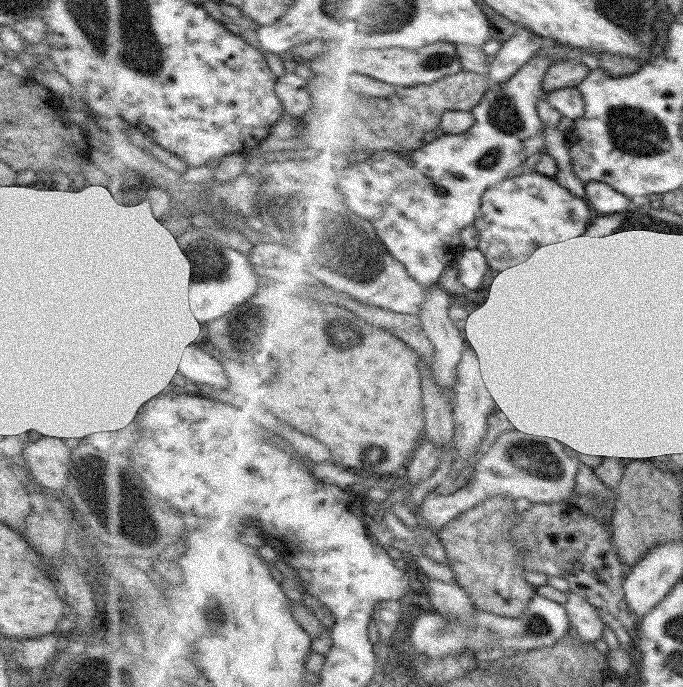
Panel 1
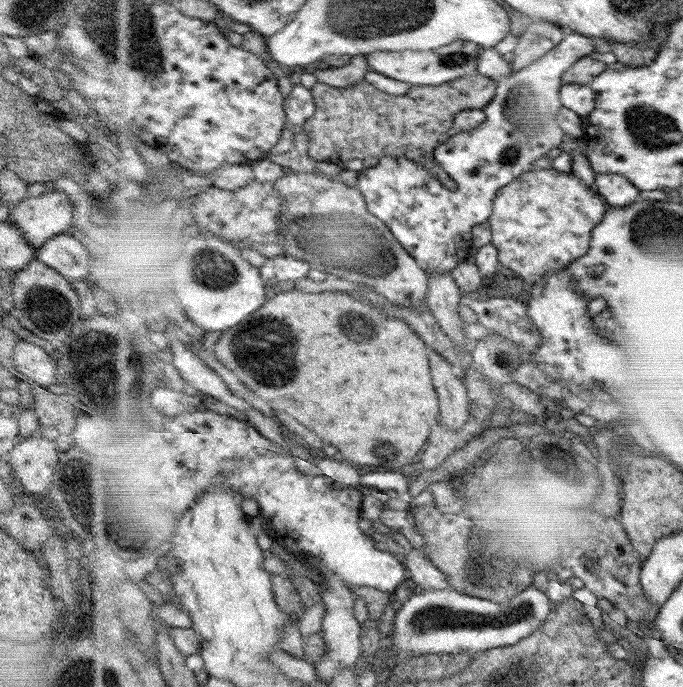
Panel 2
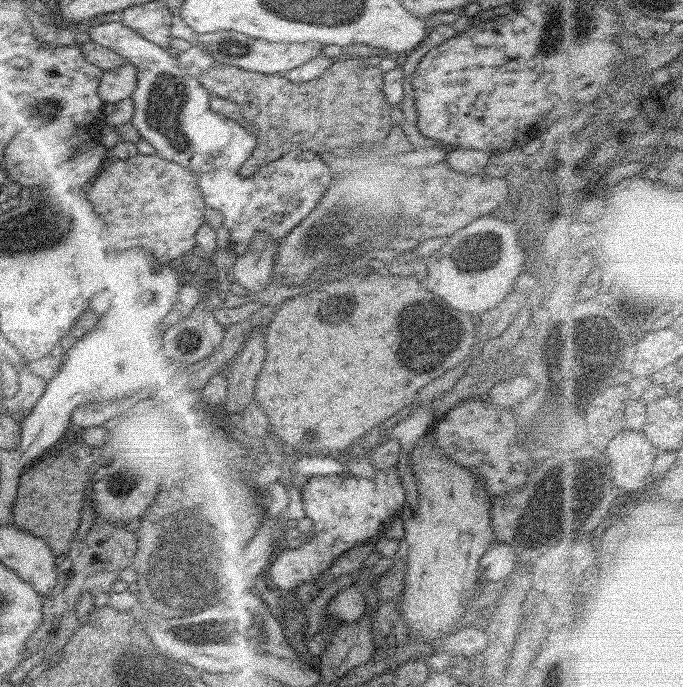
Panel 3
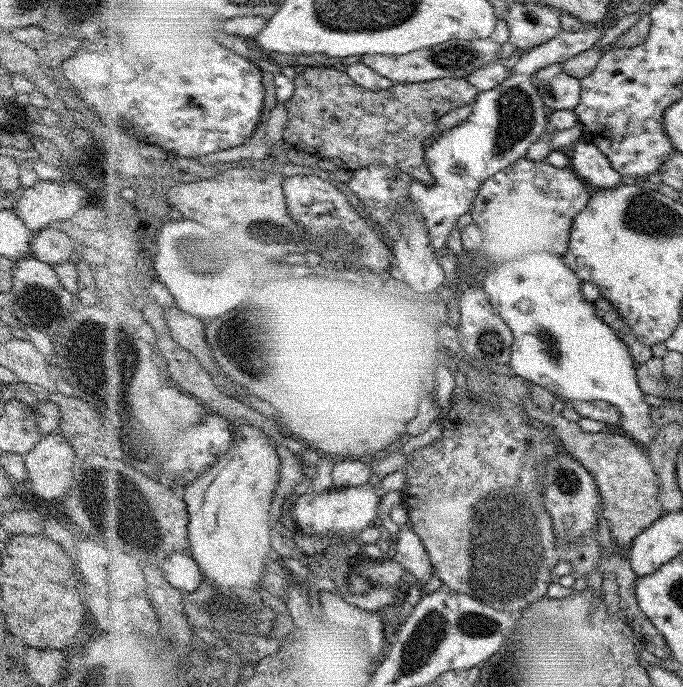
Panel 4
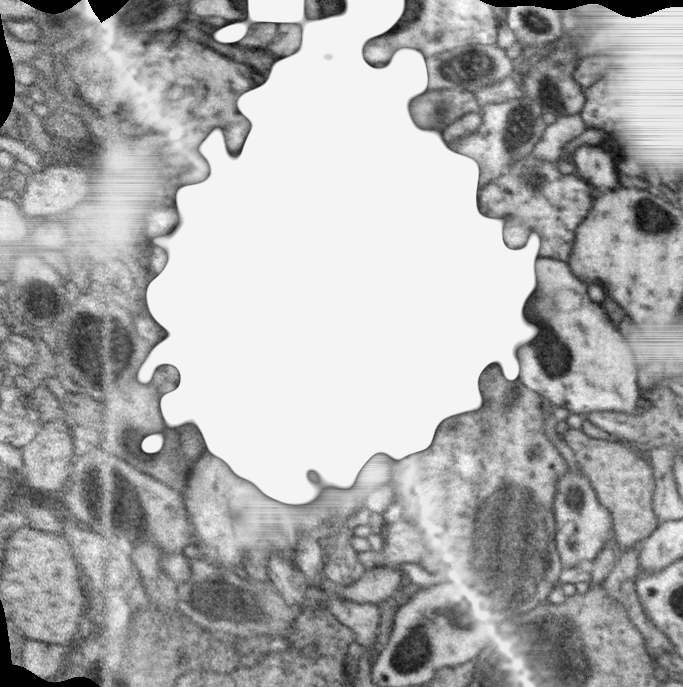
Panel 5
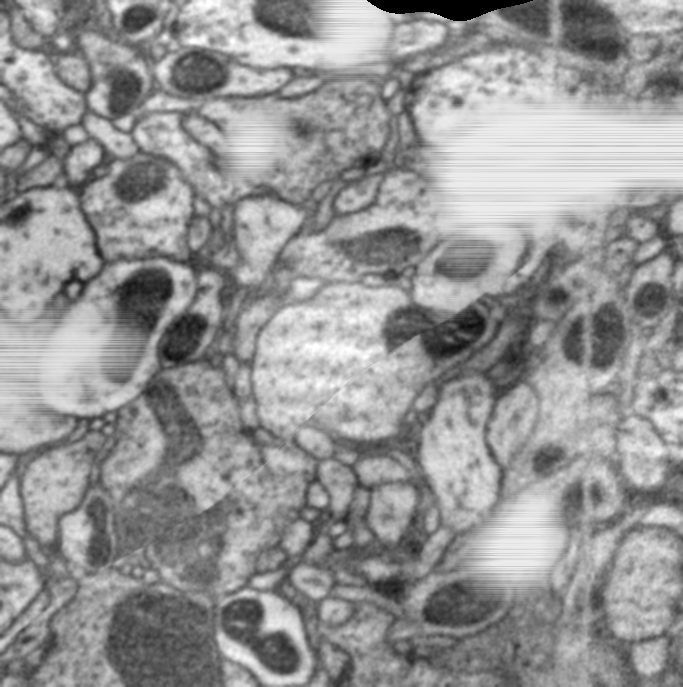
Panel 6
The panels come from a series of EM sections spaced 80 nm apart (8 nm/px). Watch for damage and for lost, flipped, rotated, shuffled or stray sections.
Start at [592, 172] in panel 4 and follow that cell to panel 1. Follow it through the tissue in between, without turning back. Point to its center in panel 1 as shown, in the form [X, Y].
[605, 200]

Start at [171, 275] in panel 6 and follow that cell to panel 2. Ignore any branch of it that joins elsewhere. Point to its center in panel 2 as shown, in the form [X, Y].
[570, 350]

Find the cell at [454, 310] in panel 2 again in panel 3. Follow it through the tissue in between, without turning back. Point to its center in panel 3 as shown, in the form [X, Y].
[254, 270]

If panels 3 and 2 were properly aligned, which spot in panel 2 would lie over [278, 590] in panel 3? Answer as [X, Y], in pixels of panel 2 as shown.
[388, 593]

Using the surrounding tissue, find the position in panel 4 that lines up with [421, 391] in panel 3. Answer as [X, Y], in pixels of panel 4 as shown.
[258, 399]

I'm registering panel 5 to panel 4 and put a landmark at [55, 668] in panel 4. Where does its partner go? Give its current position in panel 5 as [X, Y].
[50, 661]

